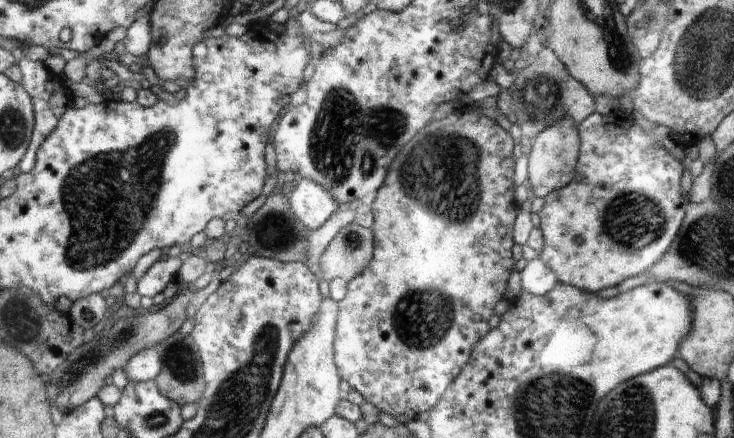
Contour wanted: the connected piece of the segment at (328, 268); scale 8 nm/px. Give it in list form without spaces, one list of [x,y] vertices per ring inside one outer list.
[[[355,223],[344,226],[320,258],[323,278],[328,283],[336,278],[346,283],[357,279],[370,267],[374,247],[374,233],[371,229]]]

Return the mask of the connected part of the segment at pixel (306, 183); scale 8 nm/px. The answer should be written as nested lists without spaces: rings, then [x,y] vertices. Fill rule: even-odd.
[[[306,178],[292,188],[287,202],[295,220],[310,232],[323,227],[339,208],[330,192]]]

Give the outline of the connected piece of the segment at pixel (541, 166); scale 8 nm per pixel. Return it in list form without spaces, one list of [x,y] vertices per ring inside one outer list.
[[[561,119],[540,132],[533,141],[528,154],[527,185],[534,190],[535,197],[545,198],[557,189],[567,187],[574,177],[577,157],[581,150],[578,126],[571,119]]]

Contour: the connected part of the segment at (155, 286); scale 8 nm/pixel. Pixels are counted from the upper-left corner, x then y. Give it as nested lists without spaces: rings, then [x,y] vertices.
[[[168,255],[154,262],[146,274],[137,282],[137,293],[141,297],[153,298],[165,290],[170,282],[178,280],[180,257],[179,255]]]

